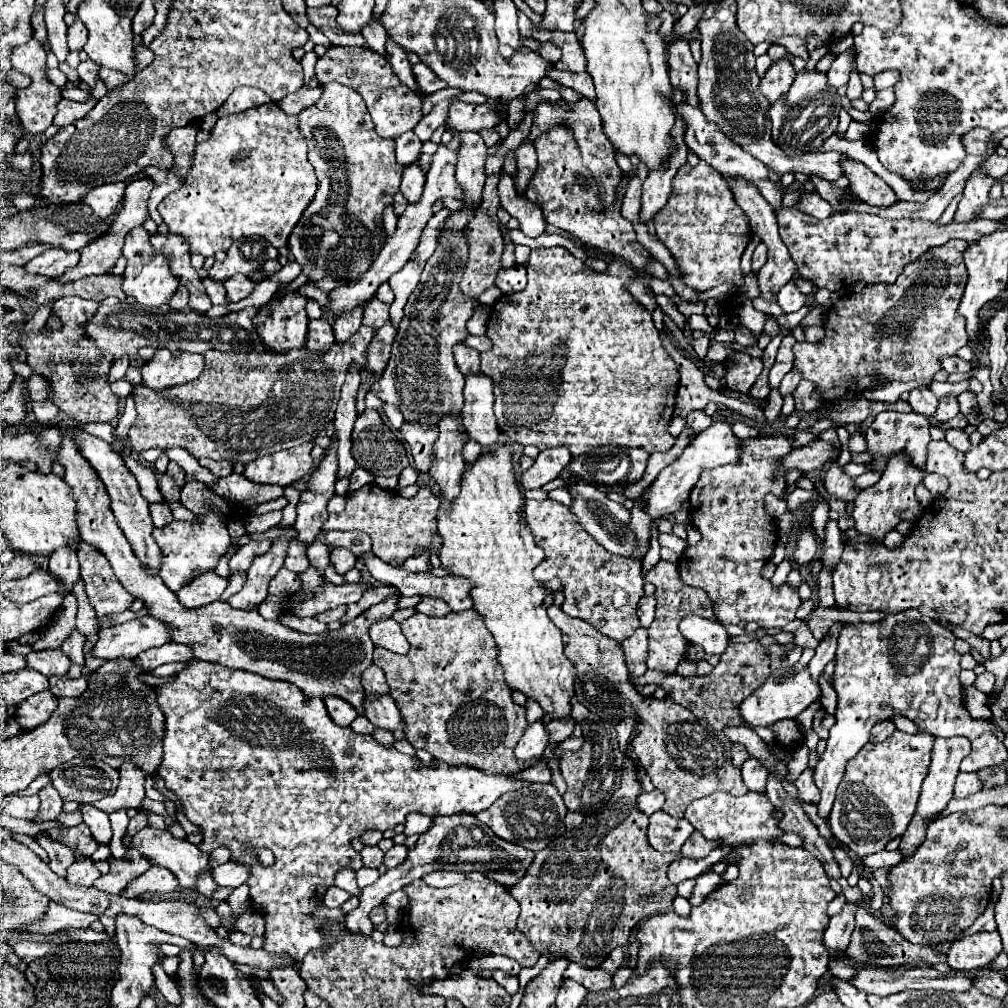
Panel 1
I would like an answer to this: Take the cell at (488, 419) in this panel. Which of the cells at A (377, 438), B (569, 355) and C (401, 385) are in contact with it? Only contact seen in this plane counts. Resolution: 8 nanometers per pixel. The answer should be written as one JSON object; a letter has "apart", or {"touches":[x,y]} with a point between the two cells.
{"A":"apart","B":{"touches":[494,402]},"C":{"touches":[463,394]}}

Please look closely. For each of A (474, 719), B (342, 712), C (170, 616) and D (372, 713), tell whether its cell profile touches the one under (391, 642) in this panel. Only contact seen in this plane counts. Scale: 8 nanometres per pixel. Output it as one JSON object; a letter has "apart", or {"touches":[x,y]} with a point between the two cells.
{"A":{"touches":[396,652]},"B":"apart","C":{"touches":[371,625]},"D":"apart"}

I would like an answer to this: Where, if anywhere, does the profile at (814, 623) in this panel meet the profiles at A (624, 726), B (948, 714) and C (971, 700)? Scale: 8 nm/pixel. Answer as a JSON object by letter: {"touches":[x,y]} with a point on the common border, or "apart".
{"A":"apart","B":{"touches":[866,622]},"C":"apart"}

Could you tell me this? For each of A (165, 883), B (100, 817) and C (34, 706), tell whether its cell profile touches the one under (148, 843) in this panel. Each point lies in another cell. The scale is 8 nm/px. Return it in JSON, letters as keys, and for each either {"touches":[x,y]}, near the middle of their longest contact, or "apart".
{"A":{"touches":[169,870]},"B":"apart","C":"apart"}

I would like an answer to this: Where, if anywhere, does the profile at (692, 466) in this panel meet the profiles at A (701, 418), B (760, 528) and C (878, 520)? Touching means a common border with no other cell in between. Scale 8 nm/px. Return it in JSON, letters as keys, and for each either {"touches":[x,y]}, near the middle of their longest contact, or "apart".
{"A":{"touches":[706,428]},"B":{"touches":[715,467]},"C":"apart"}

